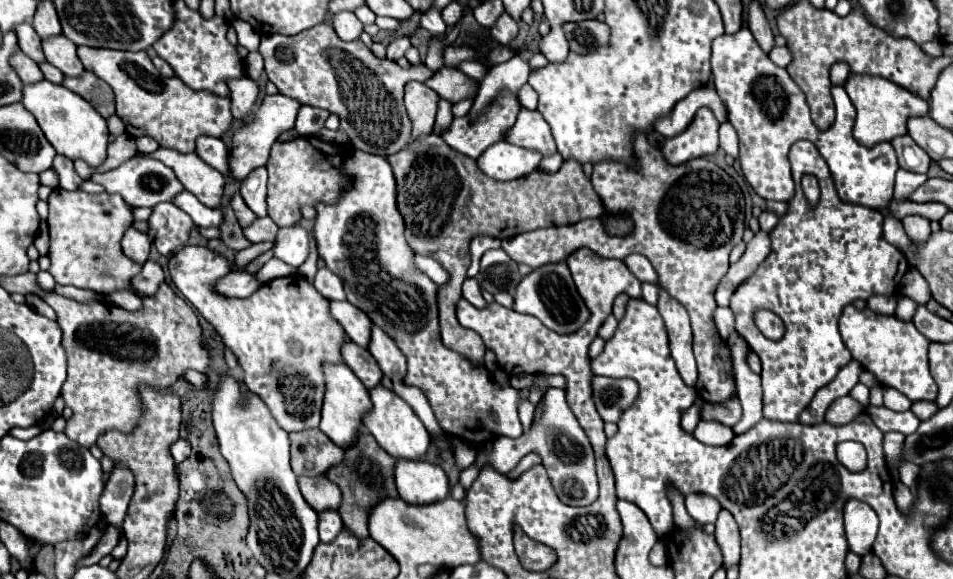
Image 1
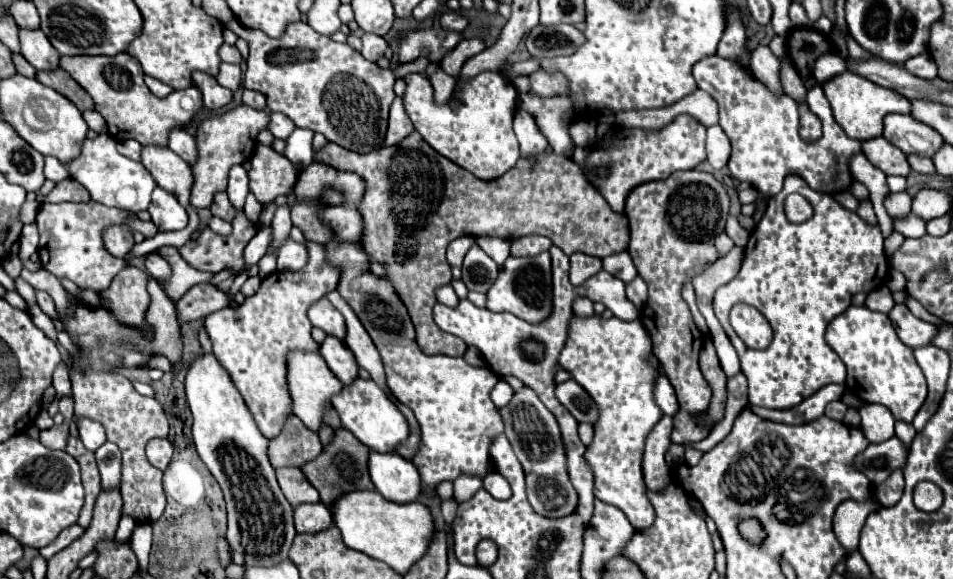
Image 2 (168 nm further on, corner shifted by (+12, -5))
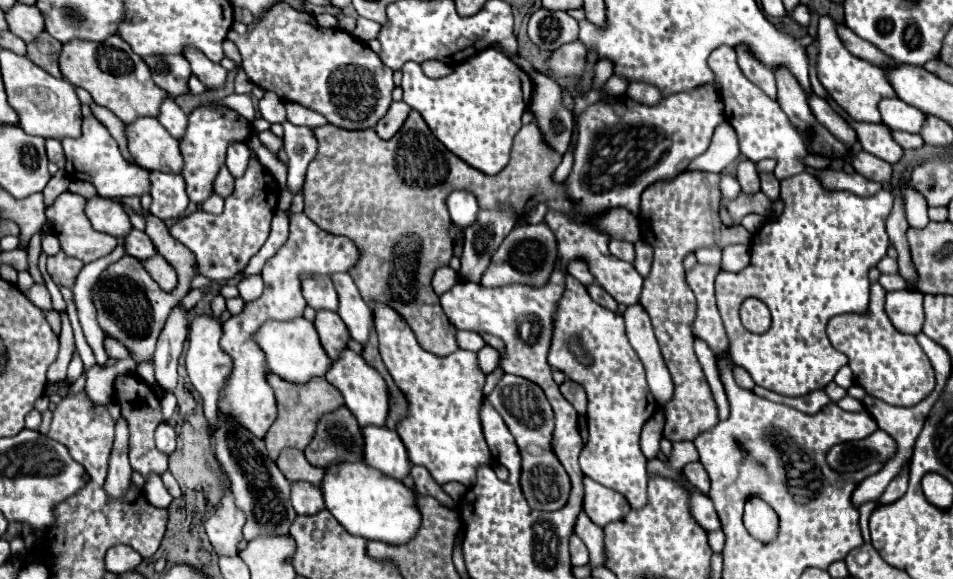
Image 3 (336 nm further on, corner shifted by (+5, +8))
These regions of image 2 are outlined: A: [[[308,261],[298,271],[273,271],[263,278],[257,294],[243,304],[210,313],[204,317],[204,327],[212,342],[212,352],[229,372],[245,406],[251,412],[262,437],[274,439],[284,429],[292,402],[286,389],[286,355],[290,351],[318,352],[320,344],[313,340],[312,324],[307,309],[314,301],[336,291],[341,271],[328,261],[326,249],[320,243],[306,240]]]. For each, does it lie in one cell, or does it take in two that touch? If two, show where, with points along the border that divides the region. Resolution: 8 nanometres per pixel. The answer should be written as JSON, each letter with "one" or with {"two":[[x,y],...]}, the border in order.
{"A":"one"}

